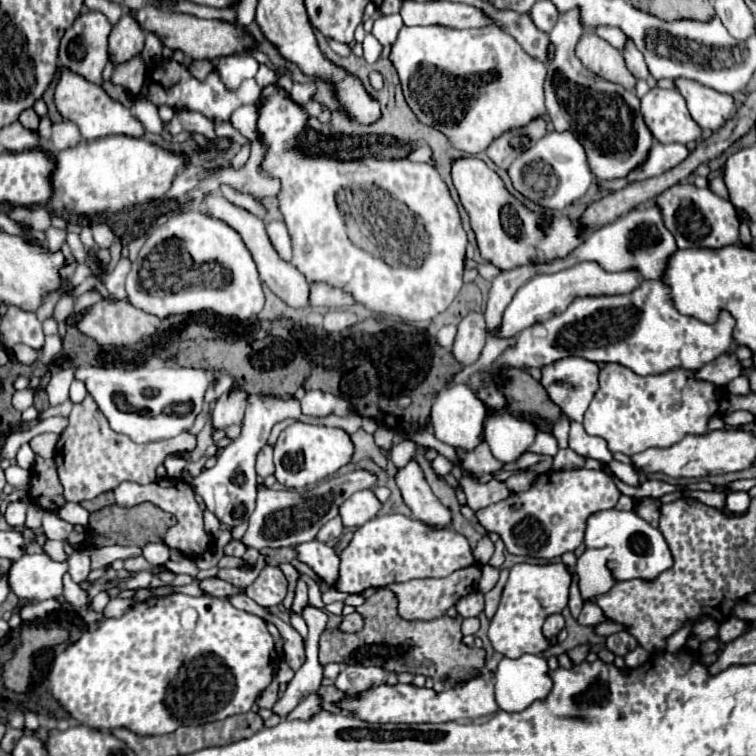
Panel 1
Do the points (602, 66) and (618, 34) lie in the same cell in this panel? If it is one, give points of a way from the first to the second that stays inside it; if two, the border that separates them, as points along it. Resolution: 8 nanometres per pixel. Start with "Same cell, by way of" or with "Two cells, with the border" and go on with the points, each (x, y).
Two cells, with the border (592, 30), (598, 37), (610, 43), (612, 47), (616, 47), (616, 49), (623, 52)

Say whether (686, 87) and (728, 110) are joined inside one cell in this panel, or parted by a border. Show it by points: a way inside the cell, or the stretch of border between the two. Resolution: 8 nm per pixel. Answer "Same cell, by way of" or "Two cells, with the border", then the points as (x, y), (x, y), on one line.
Same cell, by way of (704, 106)

